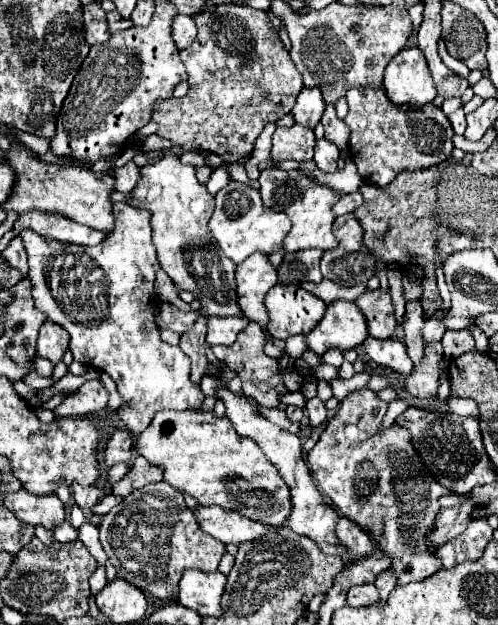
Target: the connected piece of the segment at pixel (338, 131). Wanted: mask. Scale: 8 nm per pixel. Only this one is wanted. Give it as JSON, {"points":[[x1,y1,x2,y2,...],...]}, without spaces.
{"points":[[332,105,326,107,324,117,322,117,322,125,324,125,324,131,326,131,324,137,330,143,334,143,338,149,346,149,348,147,350,129,348,129,348,125,342,119,338,119,338,115,336,115,336,111,334,111]]}

